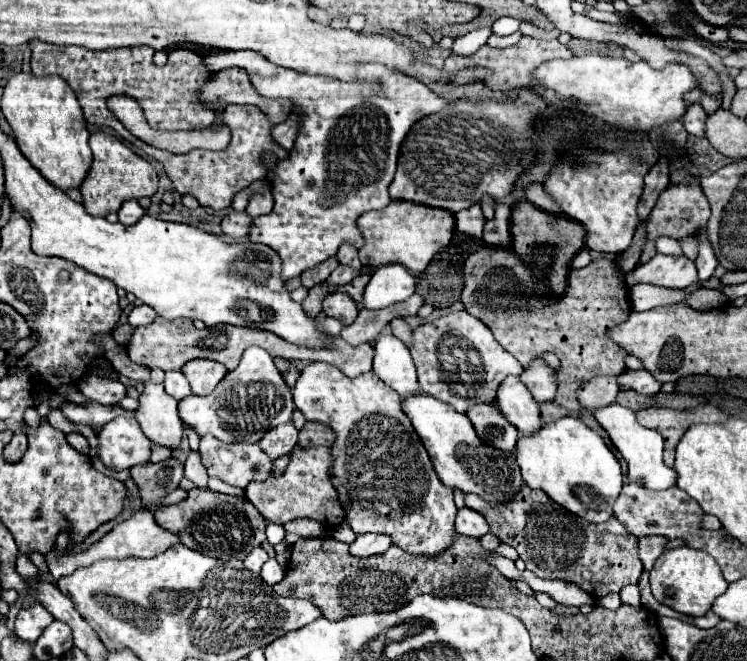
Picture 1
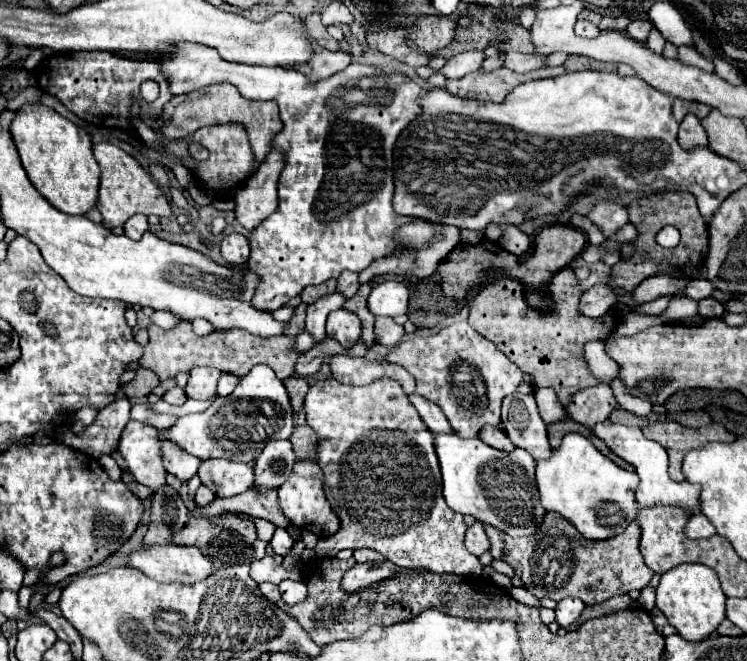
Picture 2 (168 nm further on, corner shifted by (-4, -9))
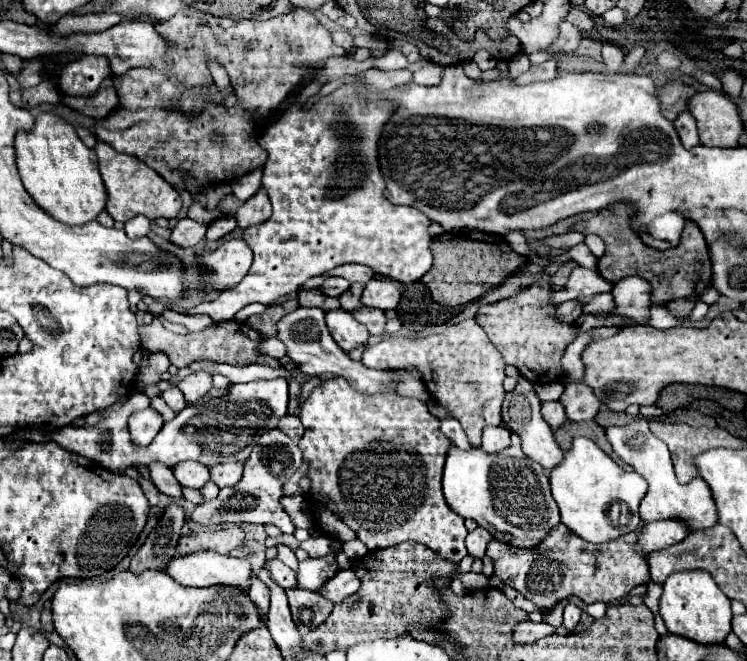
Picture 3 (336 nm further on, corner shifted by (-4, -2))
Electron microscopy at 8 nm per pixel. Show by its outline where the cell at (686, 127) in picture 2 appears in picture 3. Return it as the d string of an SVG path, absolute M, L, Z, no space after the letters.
M684 111L684 113L678 115L678 119L674 121L674 127L676 127L676 131L678 131L680 139L682 139L682 145L686 149L692 149L692 147L696 147L700 143L696 121L694 121L694 117L688 111Z

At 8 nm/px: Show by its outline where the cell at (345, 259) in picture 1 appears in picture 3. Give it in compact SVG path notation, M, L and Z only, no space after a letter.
M326 277L326 281L320 285L320 291L328 297L340 297L348 287L350 283L342 277Z

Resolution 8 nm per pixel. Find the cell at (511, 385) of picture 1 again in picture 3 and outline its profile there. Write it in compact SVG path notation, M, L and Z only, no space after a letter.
M520 377L518 385L514 391L506 393L504 399L504 407L502 407L502 419L506 423L506 427L514 433L518 433L522 437L522 451L536 463L540 463L546 471L554 469L562 459L564 459L564 451L558 447L558 443L554 441L552 429L548 427L548 423L542 419L540 415L540 401L534 393L534 387L528 379Z

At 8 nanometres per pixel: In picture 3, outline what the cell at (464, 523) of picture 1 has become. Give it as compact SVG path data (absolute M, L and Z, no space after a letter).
M476 527L476 529L474 529L472 533L468 533L468 537L466 537L468 555L482 559L482 557L486 555L486 547L488 547L490 541L492 541L492 535L490 535L488 531L484 531L482 527Z

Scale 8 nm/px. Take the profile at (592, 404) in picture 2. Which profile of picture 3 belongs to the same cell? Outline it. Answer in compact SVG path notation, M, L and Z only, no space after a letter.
M582 381L566 385L558 401L564 405L566 417L570 421L592 421L602 405L596 395L592 395L592 389L586 387Z

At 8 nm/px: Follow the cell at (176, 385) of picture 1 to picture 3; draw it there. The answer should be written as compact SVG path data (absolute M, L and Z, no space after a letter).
M168 387L164 393L162 393L162 399L168 403L168 407L172 411L182 411L186 407L186 401L184 401L184 395L180 393L178 387Z

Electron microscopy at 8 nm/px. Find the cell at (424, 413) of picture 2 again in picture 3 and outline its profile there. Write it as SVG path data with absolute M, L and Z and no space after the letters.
M452 417L442 419L442 421L440 421L440 429L442 429L442 433L444 433L456 447L460 447L460 449L464 449L464 451L466 451L466 449L472 449L472 443L468 441L464 429L460 427L460 423L458 423L456 419L452 419Z

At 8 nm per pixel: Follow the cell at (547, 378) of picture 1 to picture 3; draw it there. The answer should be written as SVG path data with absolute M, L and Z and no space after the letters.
M560 401L542 403L542 417L552 429L556 429L556 427L566 423L566 413L564 413L564 407L562 407Z

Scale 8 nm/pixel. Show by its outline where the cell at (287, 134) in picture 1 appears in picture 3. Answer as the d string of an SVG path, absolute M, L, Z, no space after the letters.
M260 189L254 197L250 197L238 211L236 211L236 221L240 229L248 229L252 225L260 225L268 221L272 215L270 199L264 189Z

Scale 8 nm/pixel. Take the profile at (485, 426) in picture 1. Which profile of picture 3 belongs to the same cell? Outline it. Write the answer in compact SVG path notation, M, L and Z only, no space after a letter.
M486 427L482 435L482 451L484 453L498 453L510 447L510 431L506 427Z

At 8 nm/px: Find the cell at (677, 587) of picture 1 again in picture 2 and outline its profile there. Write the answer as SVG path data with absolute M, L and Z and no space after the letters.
M682 564L672 568L660 578L656 588L656 606L666 614L668 622L678 630L678 634L692 642L710 636L726 618L724 602L726 594L720 588L716 572L704 564Z

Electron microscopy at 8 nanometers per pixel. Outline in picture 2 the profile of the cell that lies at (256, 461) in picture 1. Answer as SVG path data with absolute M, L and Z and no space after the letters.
M208 458L200 464L198 476L204 486L214 490L218 498L238 496L254 486L254 466L246 462L232 462L220 458Z

